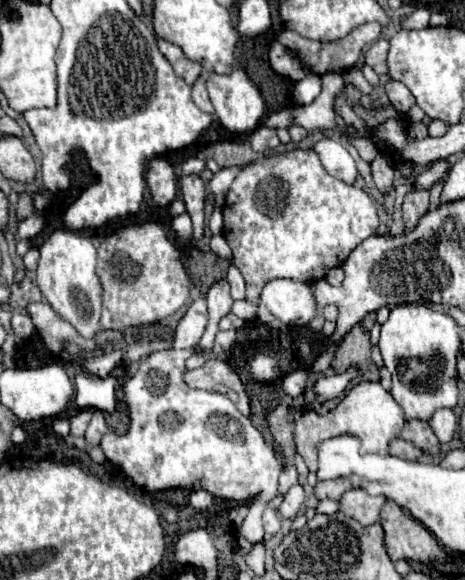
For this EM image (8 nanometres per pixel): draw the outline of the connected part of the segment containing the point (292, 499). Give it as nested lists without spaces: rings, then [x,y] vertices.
[[[300,484],[292,486],[292,488],[286,492],[286,496],[284,496],[284,502],[282,502],[282,506],[278,508],[278,512],[280,512],[284,518],[288,518],[288,520],[294,520],[294,518],[296,518],[296,514],[300,512],[302,504],[304,504],[304,498],[306,498],[306,494],[304,494],[304,488],[302,488]]]

